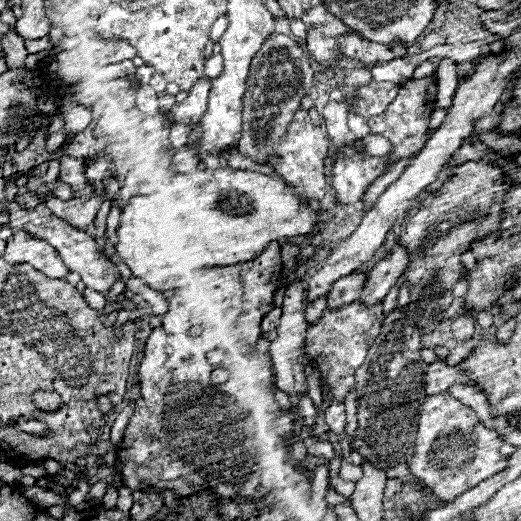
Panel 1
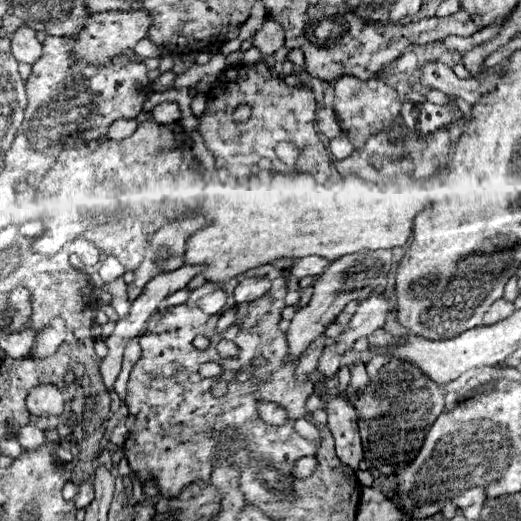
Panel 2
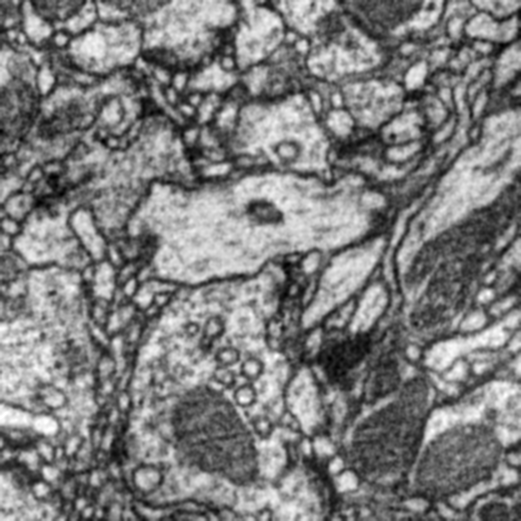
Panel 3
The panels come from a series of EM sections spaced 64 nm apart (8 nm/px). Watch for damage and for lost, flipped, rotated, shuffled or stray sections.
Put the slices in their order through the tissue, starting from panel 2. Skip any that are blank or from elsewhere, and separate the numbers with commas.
2, 3, 1

